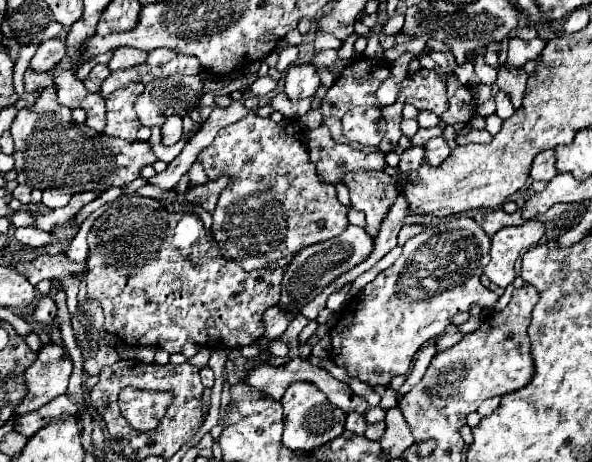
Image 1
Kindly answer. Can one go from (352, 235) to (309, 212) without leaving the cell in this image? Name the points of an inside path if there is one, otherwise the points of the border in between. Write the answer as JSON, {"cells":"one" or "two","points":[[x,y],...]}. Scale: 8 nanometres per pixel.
{"cells":"two","points":[[284,268],[286,263],[291,261],[299,250],[317,242],[339,236],[350,223]]}

